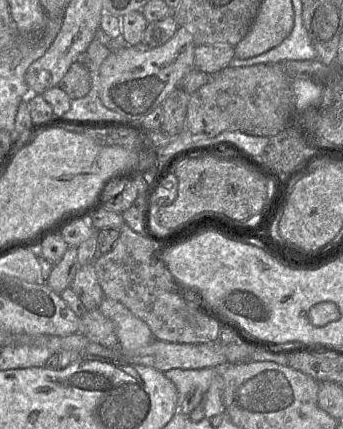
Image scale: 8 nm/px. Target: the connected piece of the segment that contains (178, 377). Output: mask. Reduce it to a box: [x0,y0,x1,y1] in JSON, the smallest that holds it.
[164,364,227,403]

